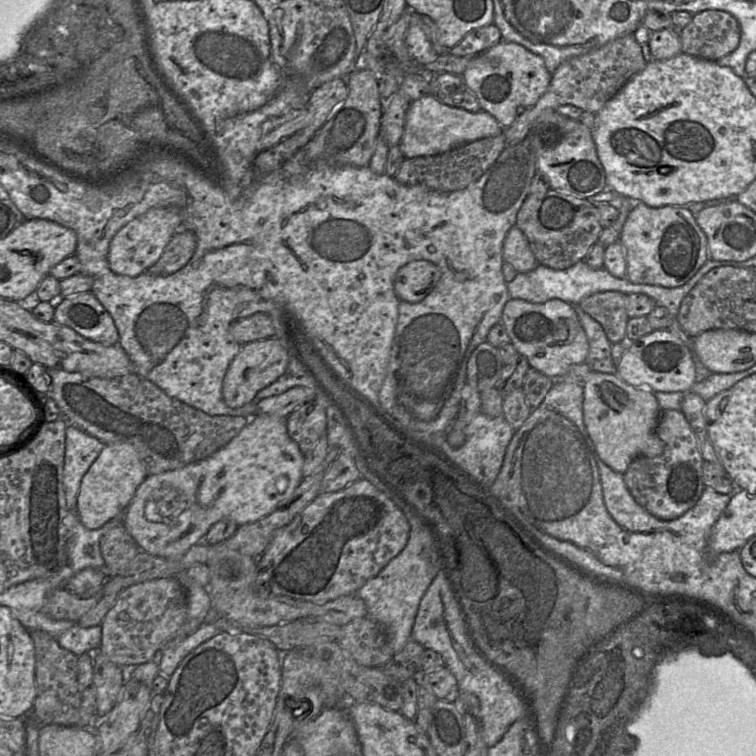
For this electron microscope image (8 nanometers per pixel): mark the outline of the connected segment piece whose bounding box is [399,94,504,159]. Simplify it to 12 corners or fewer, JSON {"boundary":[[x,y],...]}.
{"boundary":[[427,94],[410,102],[399,146],[405,158],[441,154],[499,135],[484,110]]}

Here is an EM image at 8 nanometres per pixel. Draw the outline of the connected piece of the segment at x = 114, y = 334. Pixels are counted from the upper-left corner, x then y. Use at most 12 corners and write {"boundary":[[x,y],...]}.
{"boundary":[[92,292],[60,297],[53,322],[117,345],[110,313]]}

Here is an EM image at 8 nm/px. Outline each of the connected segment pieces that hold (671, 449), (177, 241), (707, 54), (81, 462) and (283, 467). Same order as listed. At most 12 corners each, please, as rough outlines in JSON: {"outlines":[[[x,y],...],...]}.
{"outlines":[[[662,410],[664,450],[623,474],[646,511],[672,520],[704,489],[703,459],[679,410]],[[180,229],[146,272],[168,276],[182,269],[197,245]],[[704,10],[680,30],[681,52],[717,61],[737,48],[740,25]],[[66,429],[63,484],[76,512],[81,482],[105,443]],[[286,418],[148,475],[123,513],[141,551],[181,558],[304,478]]]}

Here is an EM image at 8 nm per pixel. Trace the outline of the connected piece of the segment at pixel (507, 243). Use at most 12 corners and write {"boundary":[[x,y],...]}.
{"boundary":[[516,225],[504,239],[503,259],[517,273],[539,265]]}

